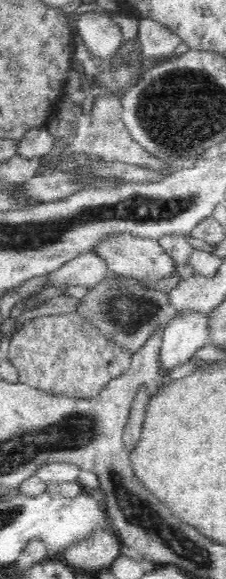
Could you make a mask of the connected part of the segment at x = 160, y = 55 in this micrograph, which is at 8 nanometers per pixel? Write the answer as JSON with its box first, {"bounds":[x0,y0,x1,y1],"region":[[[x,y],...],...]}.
{"bounds":[138,19,181,63],"region":[[[152,19],[139,21],[138,35],[142,56],[146,63],[167,59],[174,49],[181,44],[178,36],[167,26]]]}

